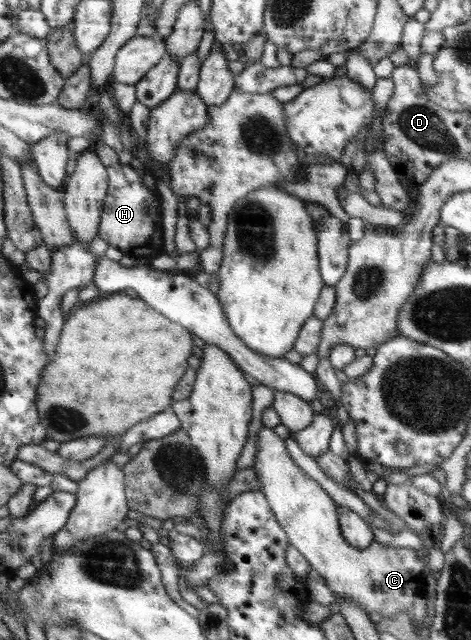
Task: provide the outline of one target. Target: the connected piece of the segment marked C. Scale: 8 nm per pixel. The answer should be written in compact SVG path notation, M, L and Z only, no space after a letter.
M264 425L254 440L256 454L251 468L262 484L260 491L264 492L270 510L286 532L290 545L308 560L328 588L358 602L367 614L376 612L382 615L383 624L397 614L409 612L414 599L422 593L423 570L428 564L424 555L412 548L383 546L378 542L372 542L366 548L350 546L340 532L336 503L316 480L294 463L285 440Z

